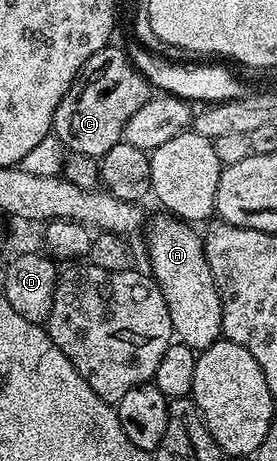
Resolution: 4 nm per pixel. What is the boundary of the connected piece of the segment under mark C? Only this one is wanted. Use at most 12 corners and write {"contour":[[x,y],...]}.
{"contour":[[123,47],[98,50],[52,132],[99,158],[154,94]]}

